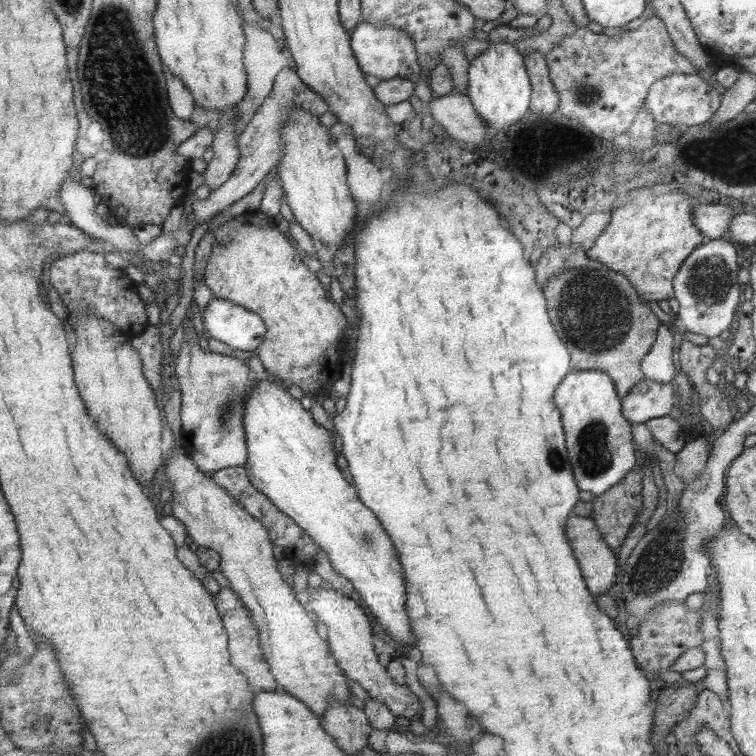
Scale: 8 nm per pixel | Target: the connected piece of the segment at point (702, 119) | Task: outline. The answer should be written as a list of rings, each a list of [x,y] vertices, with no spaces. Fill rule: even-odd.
[[[696,73],[691,75],[669,74],[662,82],[653,84],[647,91],[647,111],[651,113],[655,123],[667,123],[673,127],[673,132],[687,127],[703,125],[709,121],[709,118],[718,110],[721,102],[720,94],[711,88],[706,82],[703,82]]]

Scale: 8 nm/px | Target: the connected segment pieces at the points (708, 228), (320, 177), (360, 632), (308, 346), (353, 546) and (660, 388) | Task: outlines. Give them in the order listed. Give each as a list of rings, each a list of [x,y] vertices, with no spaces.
[[[721,204],[699,205],[692,211],[692,219],[703,235],[703,242],[724,238],[733,218],[733,210]]]
[[[299,107],[289,111],[278,138],[285,151],[273,170],[277,172],[285,202],[296,223],[307,232],[316,247],[323,244],[333,250],[340,249],[343,238],[353,232],[356,212],[347,182],[347,164],[341,158],[339,147],[320,125],[318,117]]]
[[[306,588],[304,594],[307,595],[309,609],[317,614],[317,619],[321,622],[325,630],[325,637],[333,652],[333,658],[339,663],[345,676],[350,678],[351,683],[357,683],[370,697],[377,702],[383,703],[394,716],[404,716],[408,720],[416,717],[421,720],[423,711],[422,704],[407,688],[407,686],[393,684],[391,678],[387,676],[385,668],[377,664],[377,656],[373,652],[371,644],[371,628],[369,620],[363,614],[363,610],[355,604],[355,600],[343,597],[333,589]]]
[[[246,212],[225,221],[213,231],[211,250],[204,266],[202,276],[212,296],[229,300],[245,310],[260,315],[267,327],[264,340],[257,346],[257,356],[267,374],[276,380],[283,380],[288,384],[295,384],[304,393],[316,394],[323,384],[331,380],[331,362],[339,362],[339,344],[341,334],[345,328],[345,316],[333,302],[325,298],[325,290],[315,280],[315,273],[309,272],[307,266],[301,262],[297,250],[291,242],[273,230],[265,223],[261,226],[249,224]]]
[[[254,379],[249,386],[243,417],[248,451],[243,467],[252,485],[312,538],[329,559],[331,568],[351,584],[377,625],[395,644],[403,644],[402,652],[406,652],[415,645],[415,635],[404,606],[407,594],[397,554],[379,520],[357,500],[359,495],[355,494],[354,486],[335,466],[330,432],[313,422],[311,413],[301,408],[299,399],[293,400],[267,380]]]
[[[655,382],[647,388],[635,385],[620,398],[621,414],[632,424],[647,422],[669,414],[677,402],[675,388],[671,382]]]

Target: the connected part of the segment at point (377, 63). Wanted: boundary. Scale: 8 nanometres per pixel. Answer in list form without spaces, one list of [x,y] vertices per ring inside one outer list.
[[[360,20],[351,32],[352,53],[356,57],[360,71],[377,79],[403,78],[415,85],[419,79],[420,66],[416,46],[404,30],[389,25],[373,25]]]

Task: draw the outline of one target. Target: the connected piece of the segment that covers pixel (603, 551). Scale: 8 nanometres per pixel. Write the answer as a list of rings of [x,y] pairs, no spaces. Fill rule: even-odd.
[[[569,516],[565,532],[569,534],[569,544],[588,590],[595,596],[603,595],[613,586],[617,570],[611,548],[607,548],[601,540],[600,531],[595,530],[593,520]]]

